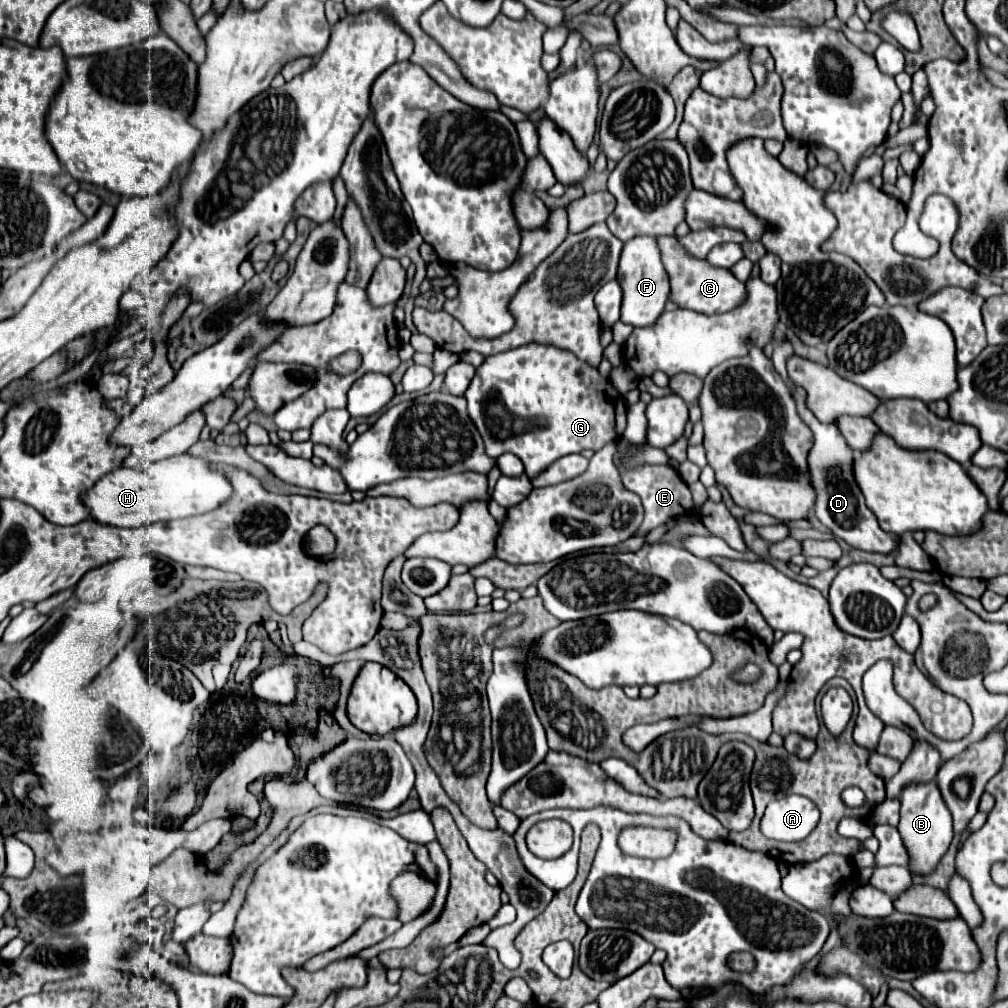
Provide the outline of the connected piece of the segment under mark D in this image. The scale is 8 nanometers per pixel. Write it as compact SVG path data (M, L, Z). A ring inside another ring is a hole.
M784 338L782 342L778 342L774 346L774 356L772 356L772 362L774 362L774 368L776 372L784 378L784 382L788 384L788 388L792 390L794 394L794 400L798 404L798 414L802 416L802 420L806 420L806 424L812 428L814 436L816 436L816 442L814 442L814 448L810 450L810 456L808 456L808 464L810 464L810 474L812 474L812 482L814 482L814 490L818 492L816 496L816 514L820 518L820 522L824 526L828 526L834 536L846 540L852 548L860 548L860 550L866 550L866 552L878 552L878 554L892 554L894 550L898 550L898 544L900 544L900 536L894 536L894 534L888 534L884 532L880 526L878 526L878 520L876 516L866 508L864 500L862 500L862 492L854 480L854 474L852 474L852 460L854 460L854 452L852 448L842 440L842 434L838 432L838 428L834 428L834 424L822 424L816 420L814 414L810 414L810 410L806 408L804 404L804 390L802 388L796 388L790 378L788 378L788 372L786 372L786 360L788 356L792 356L792 346L790 342Z

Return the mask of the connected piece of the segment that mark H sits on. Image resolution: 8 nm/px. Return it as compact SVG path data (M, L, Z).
M178 454L160 462L142 462L136 468L122 466L112 470L80 498L90 510L90 520L116 528L136 528L144 524L206 514L218 508L230 496L232 486L228 478L220 472L214 472L210 462L192 458L188 454Z

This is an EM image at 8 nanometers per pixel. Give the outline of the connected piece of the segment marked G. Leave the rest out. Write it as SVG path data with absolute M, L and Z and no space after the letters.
M526 344L486 358L464 396L468 400L470 418L482 432L486 454L492 458L498 458L504 452L516 454L522 460L528 478L534 478L562 456L578 454L582 450L598 452L602 444L620 440L626 428L626 400L612 382L604 378L596 366L586 364L572 352L546 344Z

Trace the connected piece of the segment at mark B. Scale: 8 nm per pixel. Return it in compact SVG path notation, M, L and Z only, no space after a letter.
M936 782L928 784L910 784L900 794L900 822L898 832L904 842L904 848L908 852L908 870L916 876L928 876L936 870L940 858L946 854L950 842L952 842L952 816L946 808L942 794L938 792Z

